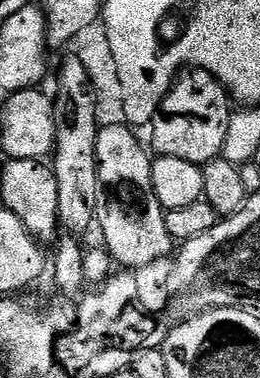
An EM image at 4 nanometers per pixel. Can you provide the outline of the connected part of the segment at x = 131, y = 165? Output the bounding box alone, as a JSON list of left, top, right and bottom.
[95,125,175,271]

